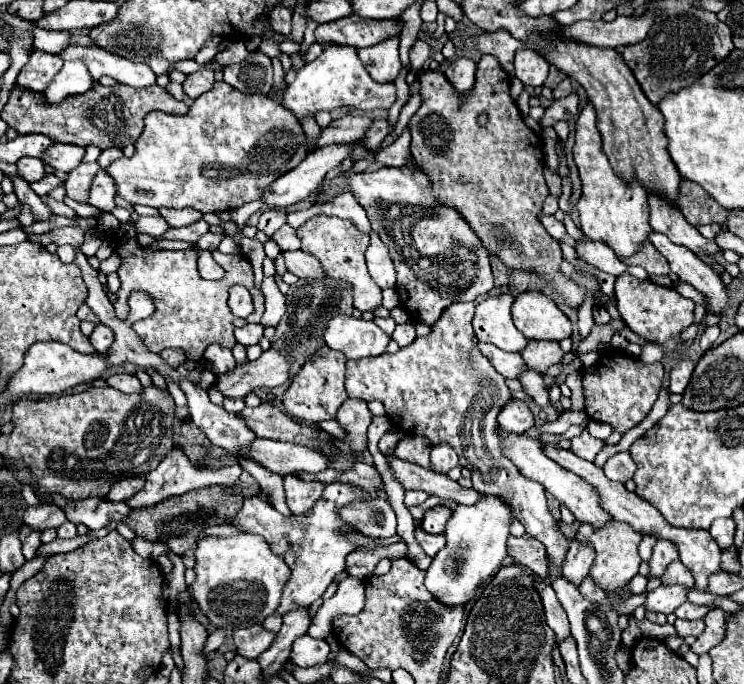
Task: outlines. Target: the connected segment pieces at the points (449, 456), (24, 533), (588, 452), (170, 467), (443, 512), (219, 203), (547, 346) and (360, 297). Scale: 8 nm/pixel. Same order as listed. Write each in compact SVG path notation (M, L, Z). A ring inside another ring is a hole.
M434 446L432 454L430 454L430 462L432 462L432 470L438 474L448 474L454 466L458 466L458 454L450 448L450 446Z
M22 524L20 526L20 538L22 538L22 552L26 560L32 560L36 556L36 550L40 548L40 530L32 530L30 526Z
M586 430L580 438L572 438L572 446L570 446L570 450L572 450L574 454L578 454L580 458L594 462L596 454L598 454L604 446L606 446L606 444L604 444L602 440L592 438L592 436L588 434L588 430Z
M174 446L166 458L158 464L158 468L154 472L148 472L146 474L146 484L144 488L134 494L134 498L128 498L126 502L130 504L130 508L148 508L148 506L154 506L156 502L164 500L164 498L170 498L170 496L180 496L180 494L186 494L190 490L198 490L198 488L204 488L204 486L214 486L214 484L224 484L224 486L230 486L234 484L242 474L242 466L240 464L234 464L234 466L224 466L224 468L202 468L198 470L190 460L188 456L178 448Z
M436 506L436 508L430 508L426 514L424 514L424 520L420 524L422 530L426 530L428 534L442 534L444 532L444 526L448 522L448 518L452 516L452 510L448 506Z
M216 82L216 84L212 86L212 90L208 90L206 94L202 94L200 98L194 100L194 104L190 106L190 110L188 110L186 116L174 116L174 114L158 112L158 110L148 112L146 118L144 118L144 130L142 130L138 142L134 144L134 146L136 146L134 156L130 156L130 158L122 156L120 160L112 162L112 164L106 168L106 172L112 176L112 180L114 180L114 184L116 184L116 194L118 194L120 198L124 198L126 202L130 202L130 204L146 204L146 206L154 206L154 208L188 208L188 206L190 206L190 208L196 208L196 210L200 210L200 212L204 212L204 214L206 214L206 212L236 210L236 208L240 208L240 206L244 206L244 204L248 204L248 202L252 202L252 200L258 200L258 198L262 196L262 190L264 190L270 182L274 182L274 178L278 178L278 176L286 174L288 170L296 168L296 166L312 152L312 150L308 148L308 144L312 144L314 148L324 148L324 146L330 146L330 144L348 144L348 142L360 140L360 138L364 136L364 132L366 132L366 126L370 126L370 122L372 122L370 118L344 116L344 118L340 118L340 120L332 120L328 128L322 128L322 132L320 132L318 138L308 140L308 136L304 134L298 118L296 118L290 110L286 110L282 104L276 104L272 98L268 98L268 96L264 96L264 94L244 94L244 92L232 88L232 86L226 84L226 82Z
M528 340L528 346L520 354L526 366L538 374L546 374L546 370L564 356L560 344L554 340Z
M314 216L302 228L296 230L302 242L302 250L316 256L330 278L342 278L354 286L354 306L362 312L372 312L382 304L382 288L370 278L366 270L364 252L368 248L370 236L356 230L350 220L334 216Z

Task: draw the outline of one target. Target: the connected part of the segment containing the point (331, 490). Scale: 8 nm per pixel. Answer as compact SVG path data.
M334 482L324 488L322 496L312 508L312 514L300 514L300 516L292 514L290 518L278 514L266 498L252 496L244 500L242 512L238 514L238 518L234 518L234 524L244 528L246 532L260 534L270 544L272 552L282 556L292 570L290 584L286 584L280 606L276 610L278 614L286 614L290 610L310 606L326 592L326 588L334 582L334 578L346 570L346 556L358 548L352 540L352 536L358 534L358 530L340 518L340 510L356 500L370 502L376 498L380 498L378 490L364 490L362 486L356 484Z

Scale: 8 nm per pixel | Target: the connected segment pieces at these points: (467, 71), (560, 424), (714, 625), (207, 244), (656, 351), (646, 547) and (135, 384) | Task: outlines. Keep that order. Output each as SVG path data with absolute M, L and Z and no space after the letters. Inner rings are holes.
M454 58L450 66L446 68L446 78L454 86L460 98L466 98L474 86L474 74L476 74L476 64L468 58Z
M566 410L562 416L552 423L545 423L540 427L536 425L526 431L524 436L528 438L539 439L541 434L563 434L565 433L572 425L582 425L586 426L589 422L589 418L584 410L573 411Z
M722 608L710 610L710 614L706 614L704 622L706 622L706 630L692 644L692 652L696 652L696 654L708 652L710 648L718 646L726 638L726 612Z
M208 232L208 234L204 234L204 236L196 242L196 246L202 248L202 250L210 250L210 252L212 252L214 248L218 248L220 240L222 240L220 234L212 234L212 232Z
M646 344L642 346L642 354L640 354L640 360L644 362L656 362L656 360L662 360L664 352L660 348L660 344Z
M643 536L638 547L638 552L642 561L648 562L650 560L655 544L656 541L653 536Z
M114 374L108 380L108 386L124 392L124 394L142 394L144 386L138 382L138 378L134 374Z

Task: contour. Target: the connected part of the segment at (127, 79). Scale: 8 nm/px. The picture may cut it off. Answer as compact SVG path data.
M68 46L60 52L64 60L70 58L86 58L86 64L90 66L90 72L96 76L110 76L116 82L122 82L132 88L144 88L156 82L156 74L148 64L134 62L130 58L122 58L118 54L112 54L108 50L102 50L98 46Z

